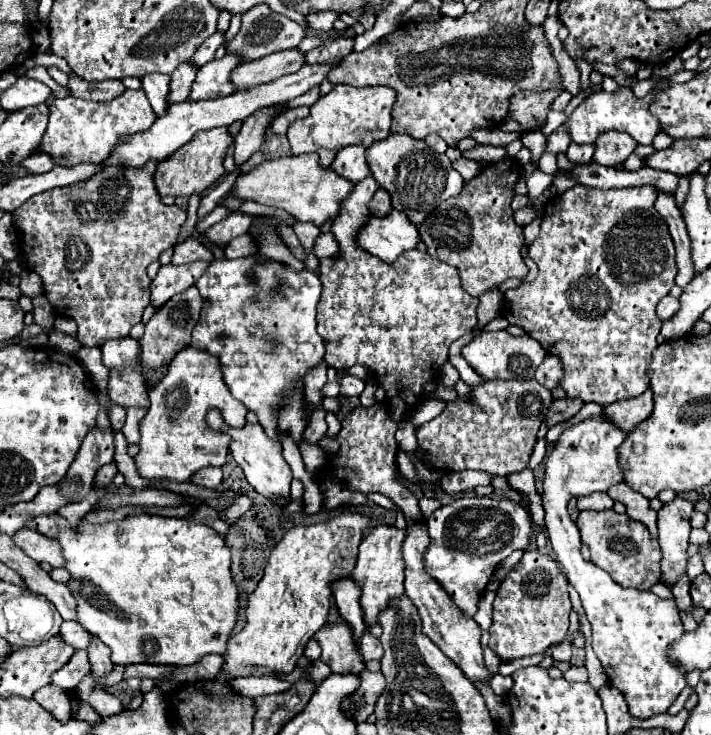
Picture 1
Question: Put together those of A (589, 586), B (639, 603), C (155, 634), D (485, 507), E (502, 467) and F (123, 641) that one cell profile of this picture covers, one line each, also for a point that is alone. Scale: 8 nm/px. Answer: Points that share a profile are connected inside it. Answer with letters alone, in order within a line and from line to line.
A B
C F
D
E

